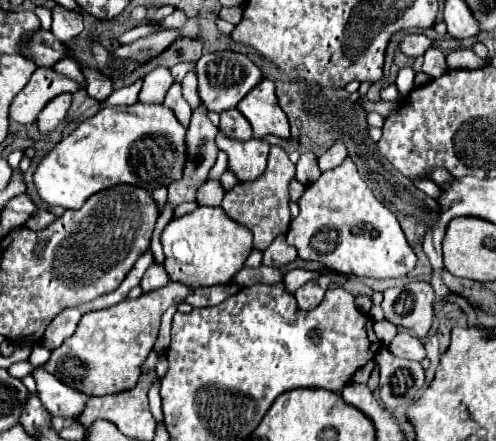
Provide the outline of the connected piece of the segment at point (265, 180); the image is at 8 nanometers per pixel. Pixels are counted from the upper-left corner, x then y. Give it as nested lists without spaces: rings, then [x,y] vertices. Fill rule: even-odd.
[[[272,146],[268,156],[268,168],[264,170],[264,174],[254,182],[240,182],[230,192],[224,194],[224,200],[222,200],[224,212],[234,222],[246,226],[252,232],[254,250],[264,252],[266,246],[270,246],[270,242],[278,234],[286,234],[290,224],[288,184],[292,178],[294,178],[294,164],[288,160],[288,154],[280,146]]]

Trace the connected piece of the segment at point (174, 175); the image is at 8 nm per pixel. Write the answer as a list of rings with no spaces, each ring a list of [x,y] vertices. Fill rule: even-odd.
[[[142,104],[102,108],[96,116],[84,120],[70,136],[66,136],[56,148],[38,164],[34,172],[34,184],[44,202],[64,208],[80,208],[92,194],[112,188],[116,184],[138,184],[152,192],[158,186],[168,186],[172,180],[182,178],[186,162],[186,128],[164,104]]]

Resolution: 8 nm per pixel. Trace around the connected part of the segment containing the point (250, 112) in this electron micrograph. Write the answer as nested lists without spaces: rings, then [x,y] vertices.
[[[262,80],[240,104],[238,110],[248,118],[254,130],[254,138],[264,138],[268,134],[278,138],[290,138],[290,126],[284,110],[280,108],[274,82]]]

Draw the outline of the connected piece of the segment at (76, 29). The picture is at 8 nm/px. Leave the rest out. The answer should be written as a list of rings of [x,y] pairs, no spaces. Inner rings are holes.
[[[54,6],[52,8],[52,34],[62,40],[68,42],[72,38],[76,38],[82,32],[82,14],[78,12],[70,12],[62,6]]]

